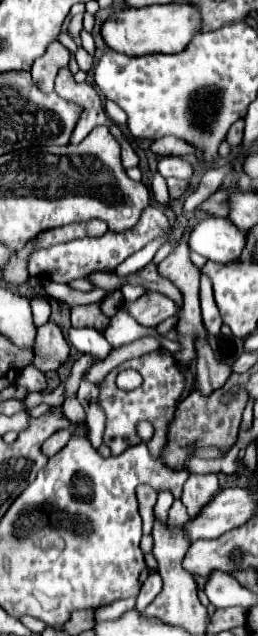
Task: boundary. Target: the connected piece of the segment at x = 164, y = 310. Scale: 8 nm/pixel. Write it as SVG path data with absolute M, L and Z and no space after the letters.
M145 291L145 295L141 295L137 301L127 301L125 311L143 327L155 327L157 323L175 315L179 307L157 291Z

